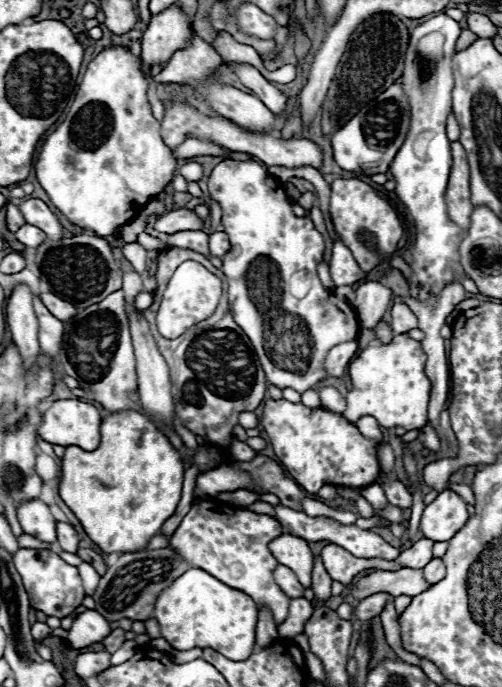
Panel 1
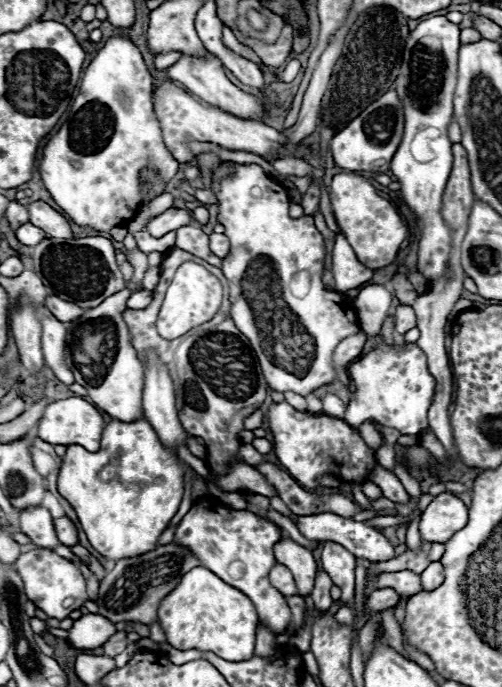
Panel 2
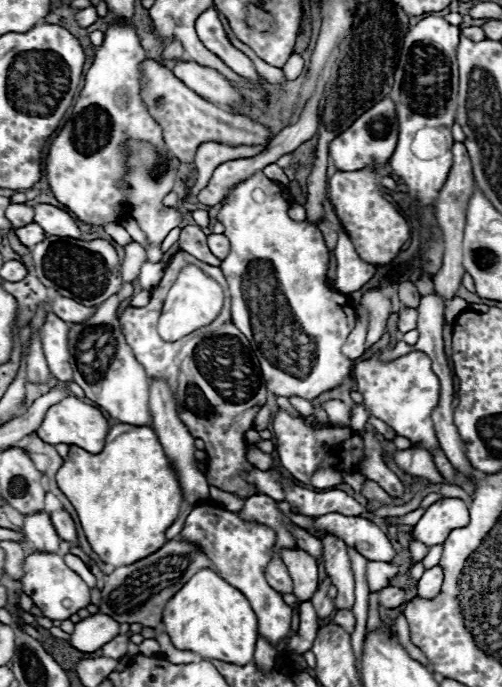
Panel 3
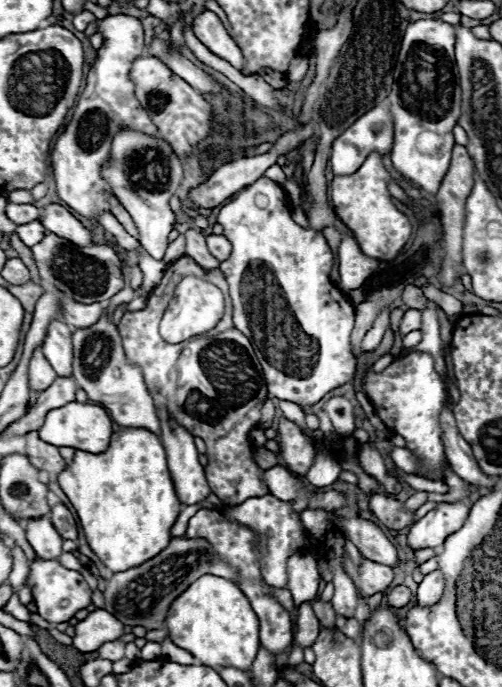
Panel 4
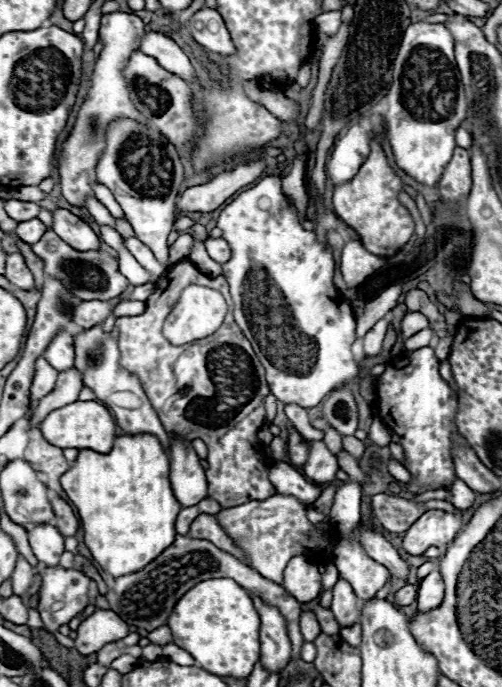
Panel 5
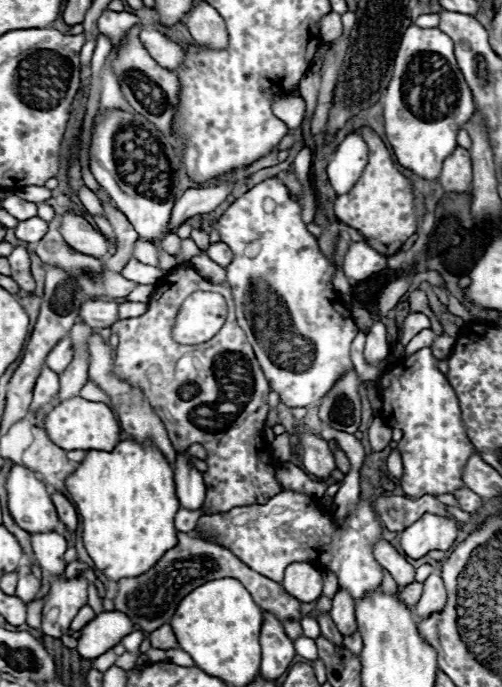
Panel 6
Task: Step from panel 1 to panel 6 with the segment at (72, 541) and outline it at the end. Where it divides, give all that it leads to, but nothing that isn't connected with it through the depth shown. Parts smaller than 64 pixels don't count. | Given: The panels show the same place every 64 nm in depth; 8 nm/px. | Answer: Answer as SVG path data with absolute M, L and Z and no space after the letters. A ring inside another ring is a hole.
M54 492L52 494L52 502L54 502L56 510L58 510L60 520L66 524L66 528L70 532L74 532L76 526L78 526L78 516L76 516L76 508L72 506L72 502L62 492Z

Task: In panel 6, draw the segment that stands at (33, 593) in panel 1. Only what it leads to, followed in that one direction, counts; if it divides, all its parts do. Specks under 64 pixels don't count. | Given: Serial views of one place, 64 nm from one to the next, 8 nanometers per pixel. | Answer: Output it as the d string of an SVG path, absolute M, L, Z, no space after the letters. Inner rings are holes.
M52 578L48 602L42 610L42 632L52 638L62 638L70 630L70 622L86 604L88 582L84 578L64 580Z

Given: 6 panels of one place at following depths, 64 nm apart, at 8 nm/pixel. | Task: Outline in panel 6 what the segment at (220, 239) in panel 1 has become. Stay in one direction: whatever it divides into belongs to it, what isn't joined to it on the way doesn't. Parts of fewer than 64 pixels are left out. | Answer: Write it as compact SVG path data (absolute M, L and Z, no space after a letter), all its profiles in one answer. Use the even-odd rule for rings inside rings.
M224 242L210 244L210 248L206 250L206 254L208 254L216 264L220 264L222 268L226 268L226 266L232 262L232 250L230 250Z

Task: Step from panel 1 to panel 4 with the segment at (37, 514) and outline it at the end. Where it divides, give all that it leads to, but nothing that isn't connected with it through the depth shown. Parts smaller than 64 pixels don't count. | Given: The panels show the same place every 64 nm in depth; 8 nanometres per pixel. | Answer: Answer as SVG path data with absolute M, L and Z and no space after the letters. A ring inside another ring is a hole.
M50 518L28 520L26 536L40 560L58 560L58 556L62 554L62 540L64 538L56 532Z

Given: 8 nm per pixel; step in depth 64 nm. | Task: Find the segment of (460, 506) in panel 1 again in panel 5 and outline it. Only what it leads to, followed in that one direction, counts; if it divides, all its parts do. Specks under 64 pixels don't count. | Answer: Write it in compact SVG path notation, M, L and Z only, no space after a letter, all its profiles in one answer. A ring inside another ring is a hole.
M442 510L424 512L406 532L404 532L404 550L412 556L422 556L430 546L444 548L450 544L462 526L462 518Z

